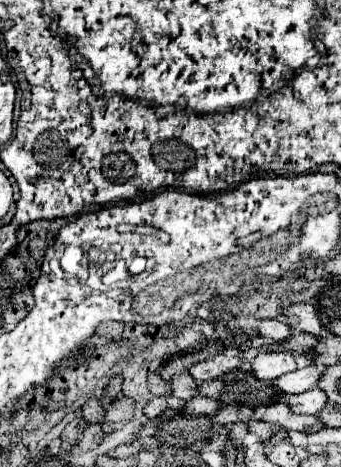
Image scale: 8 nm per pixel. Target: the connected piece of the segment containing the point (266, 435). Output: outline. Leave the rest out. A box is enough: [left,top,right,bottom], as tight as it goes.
[247,420,281,440]

